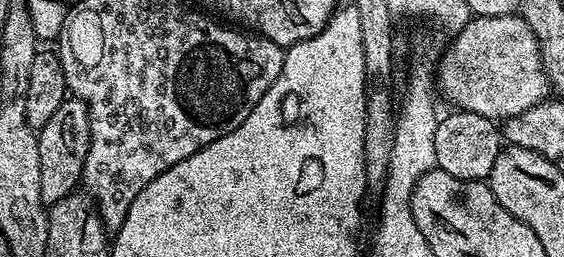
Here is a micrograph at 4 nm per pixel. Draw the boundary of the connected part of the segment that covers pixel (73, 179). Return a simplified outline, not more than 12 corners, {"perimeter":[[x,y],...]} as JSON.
{"perimeter":[[67,97],[38,131],[38,188],[51,208],[81,185],[88,106]]}

